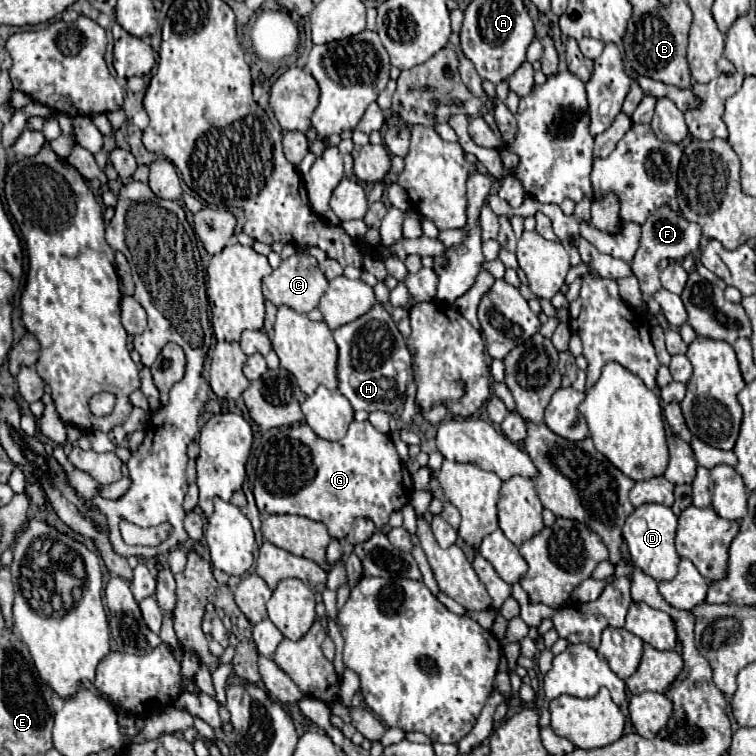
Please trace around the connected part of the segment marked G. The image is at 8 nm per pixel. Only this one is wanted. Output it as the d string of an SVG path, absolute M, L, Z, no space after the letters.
M305 422L285 426L265 446L257 462L257 478L253 486L255 502L261 514L297 514L323 522L331 538L345 538L355 518L371 518L381 530L389 514L401 510L413 494L409 470L399 462L395 446L387 434L377 432L369 422L351 422L347 436L339 442L319 438Z

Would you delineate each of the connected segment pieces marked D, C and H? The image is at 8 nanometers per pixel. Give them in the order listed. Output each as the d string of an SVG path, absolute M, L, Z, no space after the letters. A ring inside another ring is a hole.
M641 504L637 506L625 520L623 526L623 538L627 540L629 552L633 562L649 576L653 576L657 582L671 580L677 574L679 566L679 554L675 550L675 530L677 530L677 516L671 512L669 506L663 504Z
M293 254L287 260L281 262L281 266L277 270L273 270L273 274L263 278L263 296L267 300L271 300L275 306L287 304L297 312L311 312L313 308L319 306L321 296L327 292L327 278L323 276L323 272L317 266L317 260L311 254Z
M377 302L367 314L333 330L333 338L339 346L339 392L351 402L353 410L381 410L393 416L405 402L405 388L411 372L411 352L391 314Z

